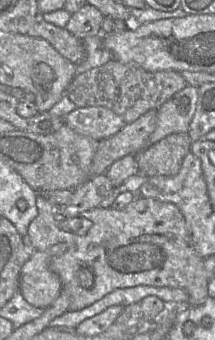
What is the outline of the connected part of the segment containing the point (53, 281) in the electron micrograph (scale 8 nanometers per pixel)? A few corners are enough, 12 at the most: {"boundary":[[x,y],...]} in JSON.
{"boundary":[[65,244],[32,251],[20,272],[19,290],[46,309],[62,290],[51,269]]}

